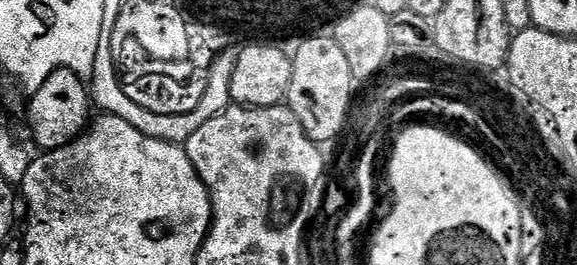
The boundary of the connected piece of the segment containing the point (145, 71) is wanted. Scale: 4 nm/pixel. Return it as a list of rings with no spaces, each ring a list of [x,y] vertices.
[[[135,41],[119,43],[117,51],[109,51],[109,58],[112,63],[111,71],[117,79],[120,93],[124,93],[134,106],[141,107],[141,111],[147,111],[149,114],[153,114],[153,111],[161,111],[168,116],[175,116],[181,111],[189,113],[196,108],[205,85],[209,87],[209,83],[212,83],[209,81],[209,71],[205,63],[198,62],[196,65],[190,65],[185,59],[165,59],[159,55],[139,59]]]

